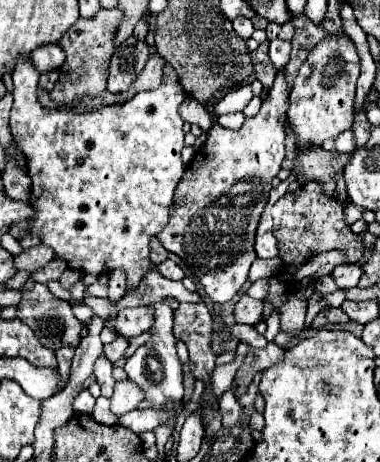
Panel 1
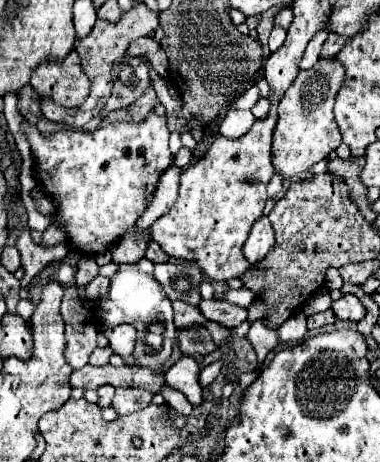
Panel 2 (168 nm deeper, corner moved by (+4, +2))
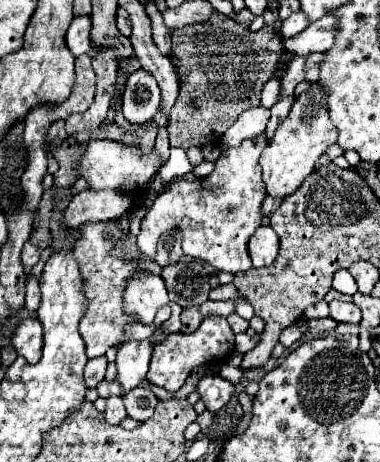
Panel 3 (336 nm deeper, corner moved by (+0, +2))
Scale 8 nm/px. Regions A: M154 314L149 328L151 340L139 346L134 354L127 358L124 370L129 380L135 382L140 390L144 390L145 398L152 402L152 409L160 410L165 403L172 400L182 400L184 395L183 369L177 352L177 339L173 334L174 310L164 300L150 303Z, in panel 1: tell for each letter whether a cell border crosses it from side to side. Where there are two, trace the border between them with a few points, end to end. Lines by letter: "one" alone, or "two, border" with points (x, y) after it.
A: one

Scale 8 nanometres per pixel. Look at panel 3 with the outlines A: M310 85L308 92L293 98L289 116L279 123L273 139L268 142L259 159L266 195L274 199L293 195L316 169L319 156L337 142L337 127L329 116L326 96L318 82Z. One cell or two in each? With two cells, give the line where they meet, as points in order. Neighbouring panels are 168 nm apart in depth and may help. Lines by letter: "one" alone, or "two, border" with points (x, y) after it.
A: one

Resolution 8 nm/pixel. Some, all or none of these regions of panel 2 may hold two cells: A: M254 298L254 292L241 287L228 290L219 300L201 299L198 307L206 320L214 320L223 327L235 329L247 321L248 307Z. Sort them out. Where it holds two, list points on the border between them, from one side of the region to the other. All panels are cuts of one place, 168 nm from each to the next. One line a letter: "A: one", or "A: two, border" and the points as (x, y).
A: two, border (221, 299), (234, 303), (247, 308)

